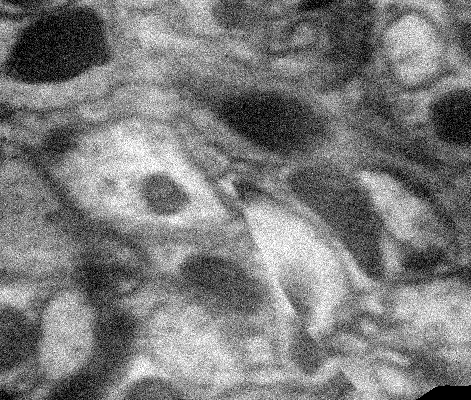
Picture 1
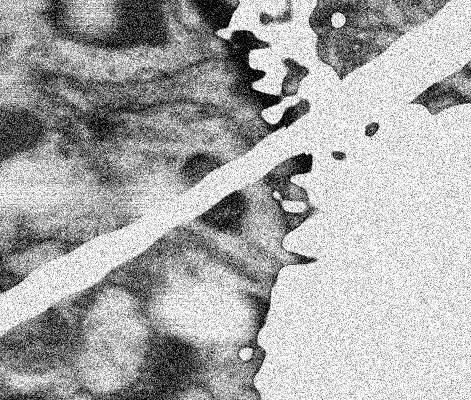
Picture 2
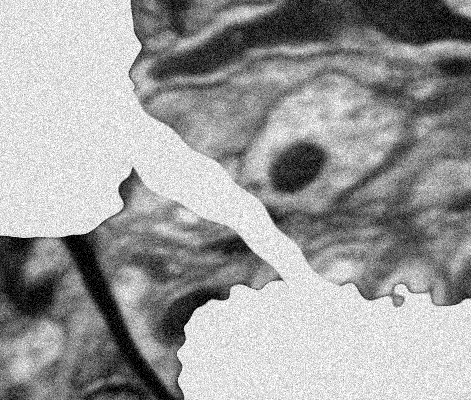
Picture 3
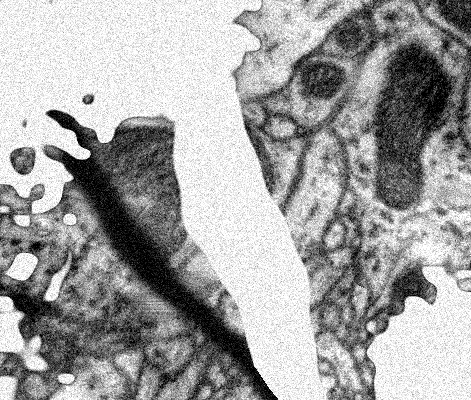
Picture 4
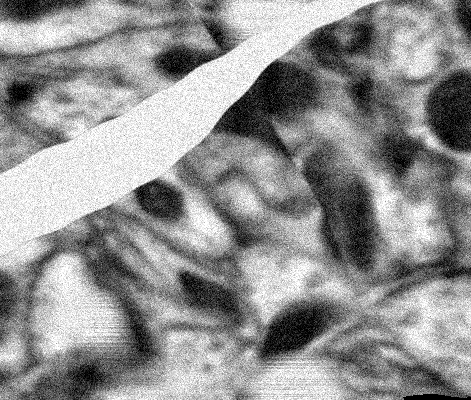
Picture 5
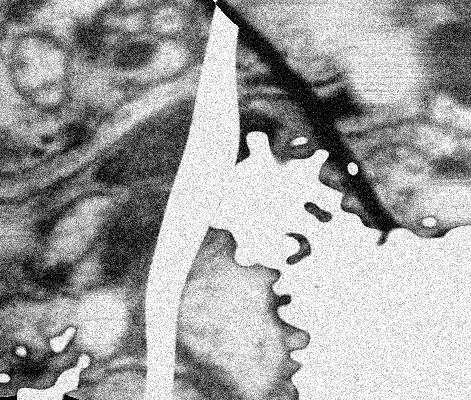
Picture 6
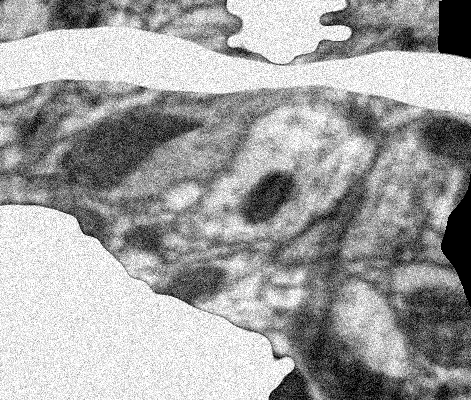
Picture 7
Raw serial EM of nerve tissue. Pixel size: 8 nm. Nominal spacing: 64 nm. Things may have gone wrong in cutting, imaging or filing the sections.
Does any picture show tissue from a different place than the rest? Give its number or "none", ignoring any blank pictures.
4

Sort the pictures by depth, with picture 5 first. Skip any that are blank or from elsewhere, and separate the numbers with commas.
5, 2, 1, 7, 6, 3

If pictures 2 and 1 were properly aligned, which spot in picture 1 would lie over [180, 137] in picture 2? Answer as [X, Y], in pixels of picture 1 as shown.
[134, 158]

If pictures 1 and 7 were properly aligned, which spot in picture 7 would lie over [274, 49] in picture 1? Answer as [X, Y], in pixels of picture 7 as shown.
[143, 9]

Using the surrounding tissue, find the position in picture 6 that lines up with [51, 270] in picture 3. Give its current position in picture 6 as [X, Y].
[70, 259]

